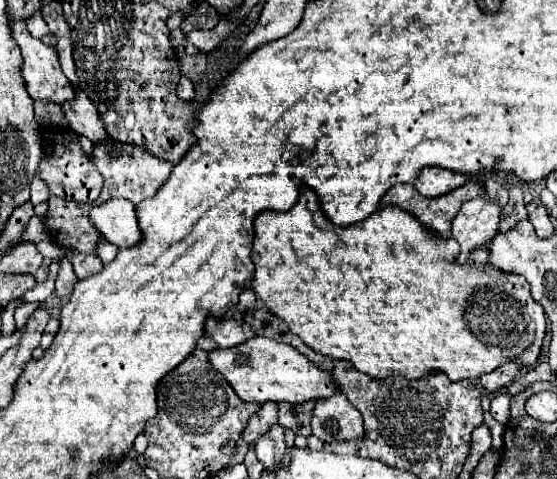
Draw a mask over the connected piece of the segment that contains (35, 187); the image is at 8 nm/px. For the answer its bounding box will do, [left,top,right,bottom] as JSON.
[30,176,50,206]

